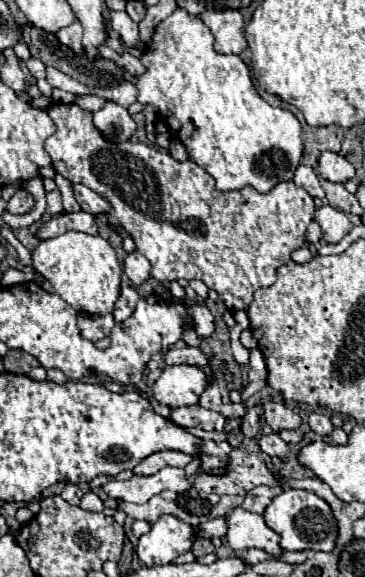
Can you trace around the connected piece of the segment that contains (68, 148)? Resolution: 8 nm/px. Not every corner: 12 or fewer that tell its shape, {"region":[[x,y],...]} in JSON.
{"region":[[55,102],[55,172],[105,196],[163,284],[235,312],[305,246],[293,182],[219,192]]}

